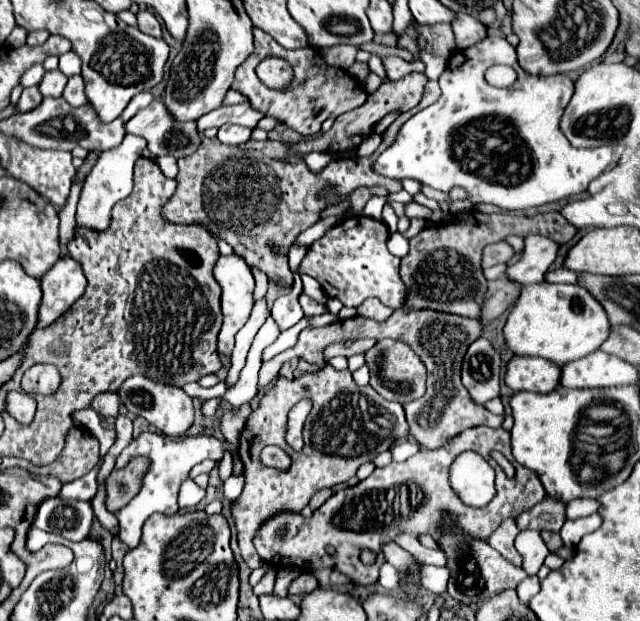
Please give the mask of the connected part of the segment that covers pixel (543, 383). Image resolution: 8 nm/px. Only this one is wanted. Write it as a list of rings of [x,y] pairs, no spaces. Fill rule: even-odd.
[[[516,355],[508,363],[506,383],[514,391],[552,393],[560,385],[560,367],[548,363],[548,359]]]

